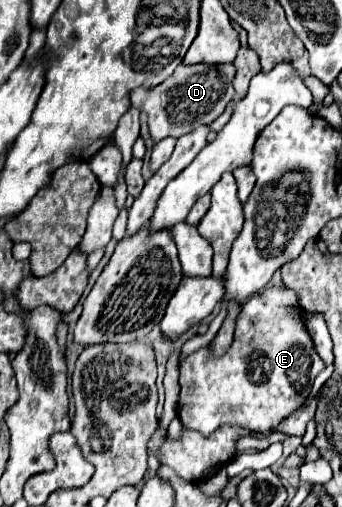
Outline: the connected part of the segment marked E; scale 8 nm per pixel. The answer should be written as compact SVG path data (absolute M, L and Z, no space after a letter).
M270 287L244 303L244 313L236 321L236 335L230 351L222 357L212 357L208 349L198 349L180 363L180 401L178 417L184 427L202 435L212 435L222 425L238 425L244 429L270 433L274 431L292 411L296 411L308 397L316 375L324 369L322 359L316 355L312 341L308 339L296 293L292 289Z

